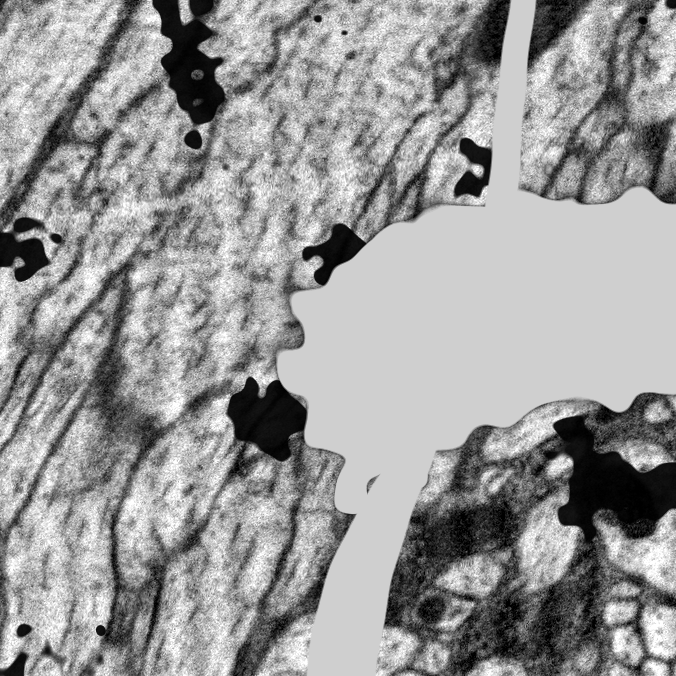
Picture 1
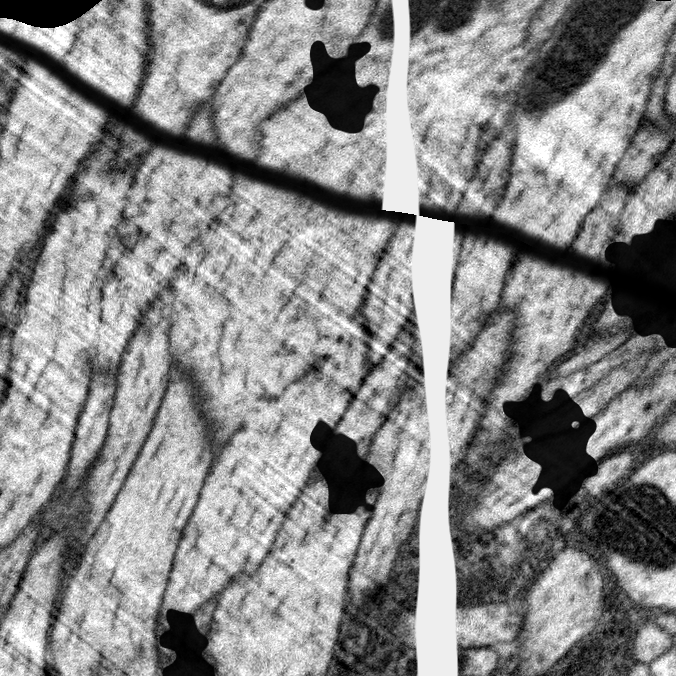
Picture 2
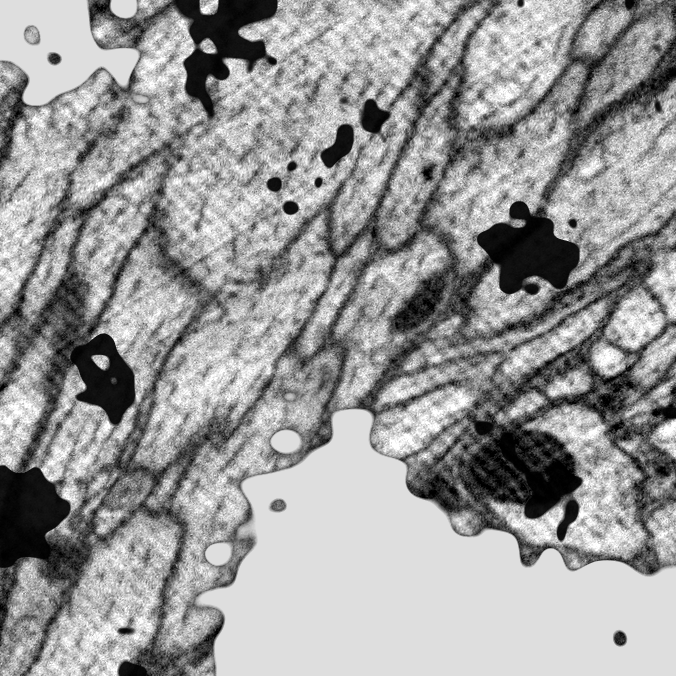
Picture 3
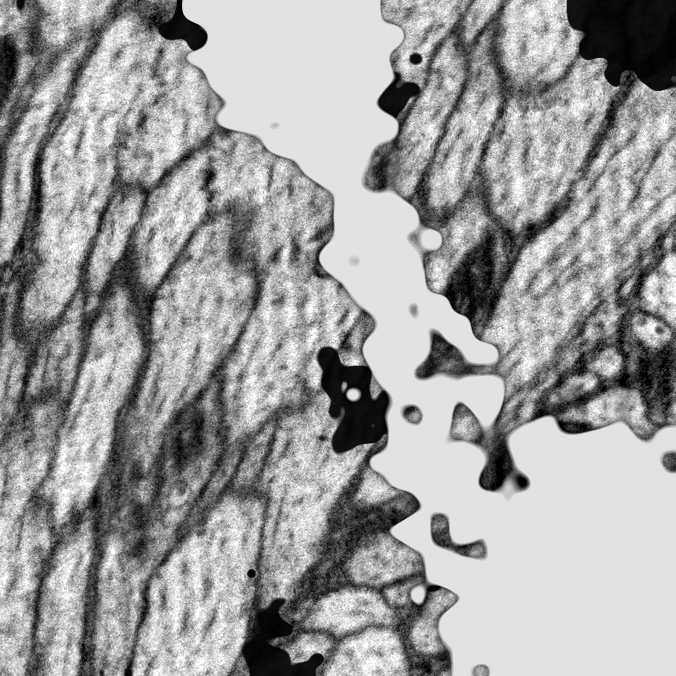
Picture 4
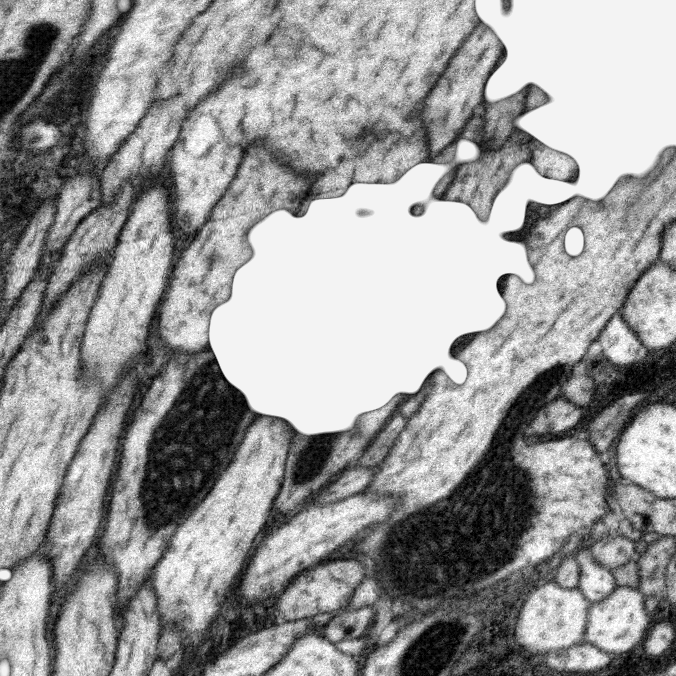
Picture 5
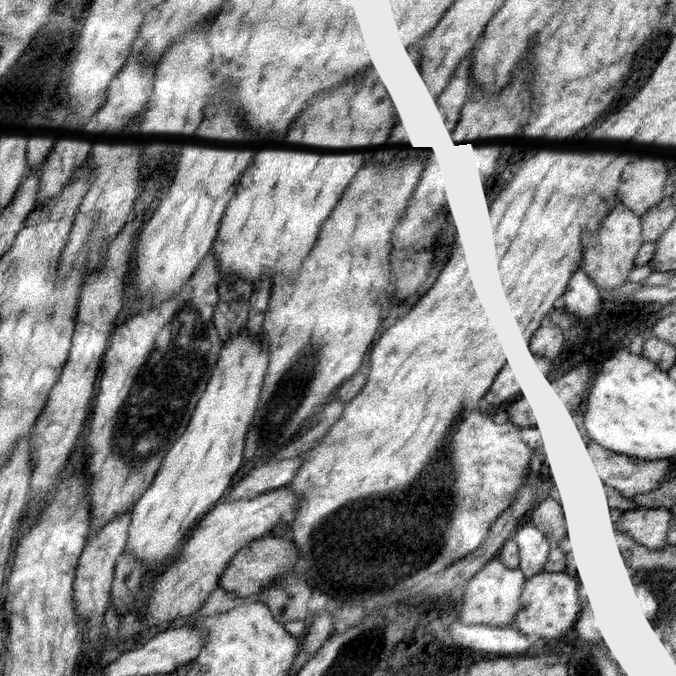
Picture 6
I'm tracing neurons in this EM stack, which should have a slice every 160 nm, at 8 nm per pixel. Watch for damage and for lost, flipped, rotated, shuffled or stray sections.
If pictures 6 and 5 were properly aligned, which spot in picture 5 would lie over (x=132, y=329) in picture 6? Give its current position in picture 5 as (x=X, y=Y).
(x=179, y=351)

